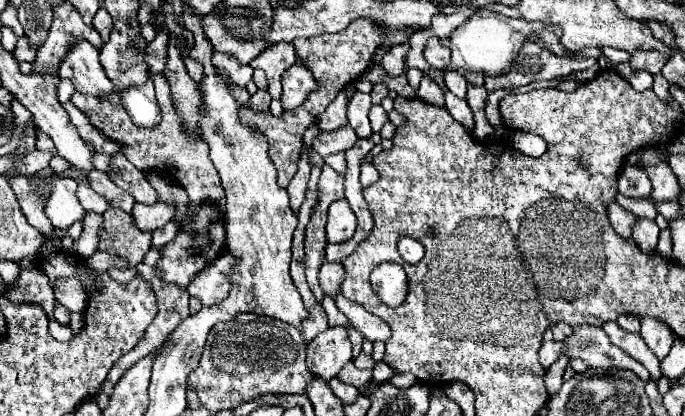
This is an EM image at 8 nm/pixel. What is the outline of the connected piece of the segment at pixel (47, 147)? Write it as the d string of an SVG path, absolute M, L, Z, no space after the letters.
M36 127L36 149L40 149L40 151L56 151L52 139L40 127Z

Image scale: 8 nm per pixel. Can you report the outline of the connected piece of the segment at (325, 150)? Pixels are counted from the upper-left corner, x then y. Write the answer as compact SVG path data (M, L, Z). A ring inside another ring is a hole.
M342 127L340 131L324 131L324 135L318 135L316 143L314 143L314 151L320 153L322 157L328 157L332 153L338 153L338 151L348 151L354 143L356 143L356 133L352 131L352 127Z

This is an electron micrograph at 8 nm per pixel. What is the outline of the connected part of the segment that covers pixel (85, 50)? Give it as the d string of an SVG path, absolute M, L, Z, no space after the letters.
M76 39L70 45L68 55L62 59L58 75L60 79L72 79L76 91L104 97L114 87L108 83L104 67L100 65L100 51L90 41Z

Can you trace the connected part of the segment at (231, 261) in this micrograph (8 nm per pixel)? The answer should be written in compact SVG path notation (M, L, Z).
M222 253L216 261L208 265L208 269L202 269L202 273L196 275L188 283L188 293L192 297L198 297L204 307L212 307L228 297L230 283L232 283L232 267L236 267L236 259L230 253Z

